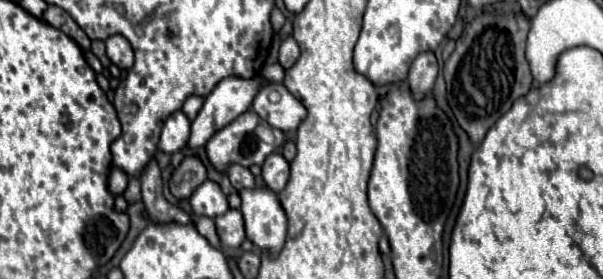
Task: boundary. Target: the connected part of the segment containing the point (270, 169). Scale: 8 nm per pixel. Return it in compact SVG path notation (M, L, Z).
M271 153L265 159L265 163L261 165L261 169L263 169L263 181L275 193L279 193L287 185L287 181L289 181L289 163L285 161L285 157L281 153Z

